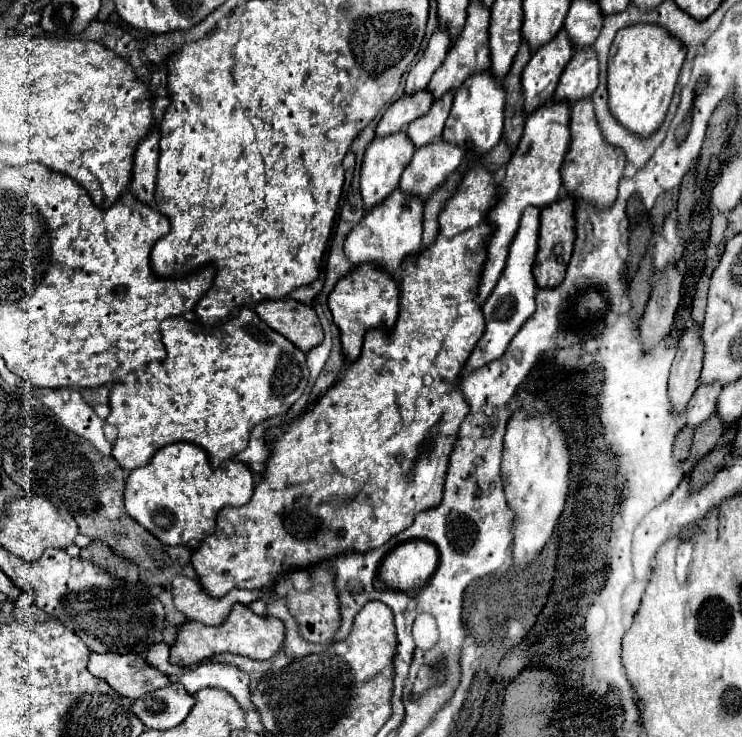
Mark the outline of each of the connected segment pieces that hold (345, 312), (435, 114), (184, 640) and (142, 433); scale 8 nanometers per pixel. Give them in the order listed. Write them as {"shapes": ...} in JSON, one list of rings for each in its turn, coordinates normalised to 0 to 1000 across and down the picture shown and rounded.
{"shapes":[[[[488,360],[477,365],[469,376],[458,379],[450,395],[442,403],[442,417],[447,422],[450,438],[458,446],[458,460],[461,460],[461,484],[464,490],[474,493],[485,484],[488,474],[488,460],[496,452],[496,446],[515,446],[526,449],[536,433],[536,417],[539,417],[539,403],[536,403],[536,389],[523,370],[512,370],[501,360]]],[[[609,126],[598,129],[593,137],[588,137],[580,145],[580,151],[571,159],[566,159],[566,161],[555,164],[555,170],[550,170],[547,183],[561,202],[571,199],[571,197],[580,197],[582,191],[588,191],[596,183],[598,164],[601,164],[601,159],[606,153],[606,145],[609,145],[609,134],[612,134]]],[[[318,818],[307,840],[294,851],[278,851],[267,843],[248,843],[240,851],[237,870],[229,878],[229,900],[253,905],[296,886],[313,886],[313,889],[326,889],[345,897],[361,897],[377,883],[380,870],[383,870],[380,843],[367,840],[367,837],[348,837],[337,829],[337,824]]],[[[326,417],[302,438],[286,444],[251,436],[248,430],[237,430],[232,441],[232,430],[226,430],[218,438],[218,465],[226,476],[218,493],[199,495],[183,520],[162,520],[148,531],[148,563],[143,571],[159,585],[151,620],[167,636],[194,634],[213,609],[243,598],[270,604],[291,636],[332,609],[334,593],[348,574],[383,563],[404,541],[415,520],[412,482],[361,444],[340,417]]]]}

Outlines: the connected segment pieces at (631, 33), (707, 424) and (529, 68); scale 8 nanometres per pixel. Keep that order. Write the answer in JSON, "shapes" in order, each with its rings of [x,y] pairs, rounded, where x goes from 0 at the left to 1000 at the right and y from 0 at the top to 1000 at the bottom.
{"shapes":[[[[887,34],[836,39],[819,77],[819,148],[825,159],[863,189],[879,186],[895,167],[911,107],[925,80],[925,64]]],[[[960,560],[960,566],[954,571],[949,571],[943,577],[943,582],[938,582],[938,588],[935,588],[933,607],[930,607],[930,623],[946,623],[949,617],[954,617],[962,609],[968,593],[973,590],[973,582],[976,579],[973,579],[970,569],[965,566],[965,560]]],[[[755,42],[744,56],[739,56],[714,77],[704,99],[704,132],[709,156],[720,153],[725,145],[744,134],[760,91],[771,80],[771,72],[774,69],[765,47]]]]}

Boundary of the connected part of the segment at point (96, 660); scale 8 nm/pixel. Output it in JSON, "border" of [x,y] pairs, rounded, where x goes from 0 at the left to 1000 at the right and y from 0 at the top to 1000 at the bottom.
{"border":[[[121,886],[119,908],[124,916],[140,921],[156,940],[173,948],[186,948],[229,927],[221,913],[183,886]]]}

